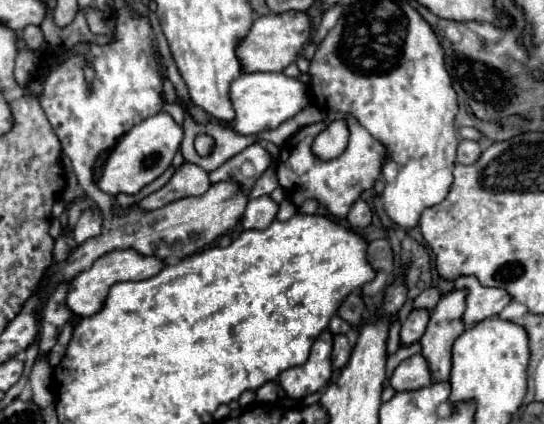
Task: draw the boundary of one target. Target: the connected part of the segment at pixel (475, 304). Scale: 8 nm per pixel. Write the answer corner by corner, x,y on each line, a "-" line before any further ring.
463,276
455,280
455,290
467,290
465,298
465,312
463,312
463,324
471,326
485,318
497,316
509,302
509,294
501,288
485,288
479,284
475,276

